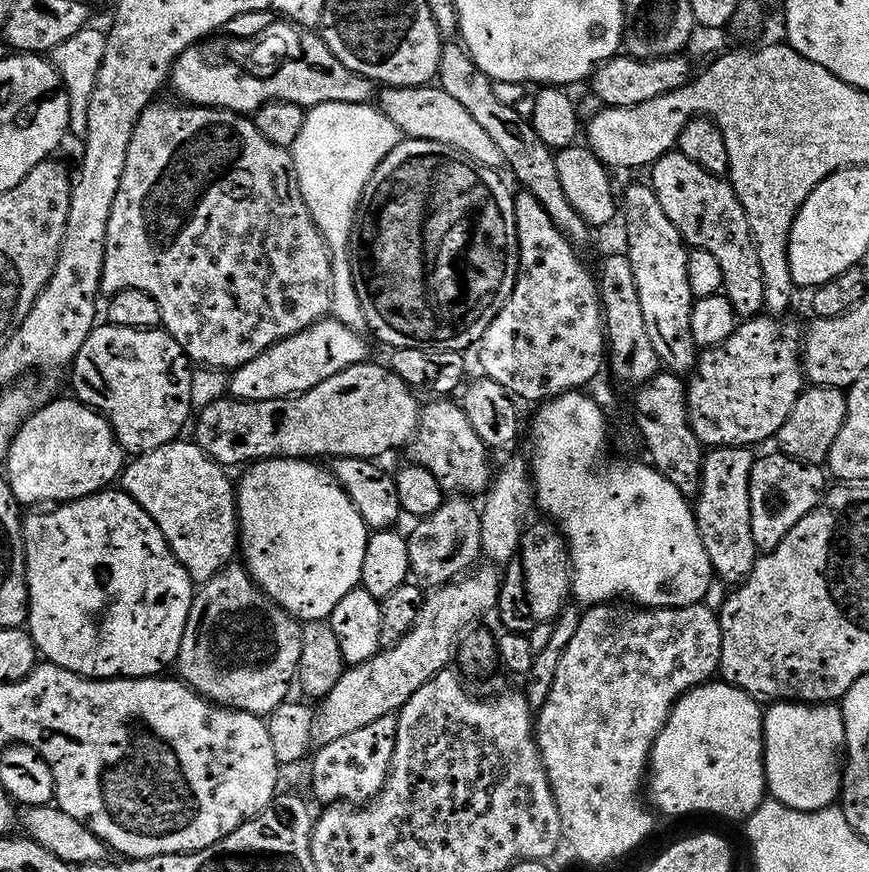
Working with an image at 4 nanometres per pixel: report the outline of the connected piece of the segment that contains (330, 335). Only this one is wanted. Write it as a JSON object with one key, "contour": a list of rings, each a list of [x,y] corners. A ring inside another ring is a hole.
{"contour":[[[325,318],[258,354],[258,358],[246,362],[246,366],[235,369],[231,373],[230,396],[246,402],[262,402],[287,400],[289,396],[301,396],[314,390],[314,386],[322,386],[322,382],[334,378],[334,374],[342,374],[342,370],[350,370],[350,366],[358,366],[369,359],[368,344],[360,334],[338,319]]]}

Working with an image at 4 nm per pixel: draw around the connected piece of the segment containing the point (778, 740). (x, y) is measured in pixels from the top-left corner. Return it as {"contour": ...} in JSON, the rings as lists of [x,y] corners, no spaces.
{"contour":[[[776,702],[764,712],[764,778],[771,799],[799,812],[820,812],[842,796],[840,751],[846,748],[846,716],[835,703]]]}

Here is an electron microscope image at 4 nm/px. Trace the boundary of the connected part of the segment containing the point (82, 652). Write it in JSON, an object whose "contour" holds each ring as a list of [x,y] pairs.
{"contour":[[[105,490],[95,492],[81,500],[72,500],[69,504],[53,507],[51,510],[40,510],[37,516],[28,516],[24,520],[24,538],[22,545],[25,550],[26,574],[28,575],[28,620],[27,631],[36,644],[36,651],[49,664],[57,664],[85,676],[88,680],[143,680],[156,678],[168,667],[175,665],[180,658],[182,638],[186,634],[186,622],[190,618],[192,601],[194,599],[194,581],[188,571],[180,564],[180,559],[172,553],[172,547],[166,542],[162,530],[156,523],[122,490]]]}

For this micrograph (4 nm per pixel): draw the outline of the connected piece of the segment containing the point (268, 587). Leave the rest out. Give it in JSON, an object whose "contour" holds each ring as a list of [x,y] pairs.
{"contour":[[[273,458],[271,460],[261,460],[253,463],[247,469],[249,471],[241,480],[238,480],[236,489],[236,515],[238,517],[238,548],[242,553],[243,563],[246,565],[246,571],[253,580],[260,586],[261,592],[271,598],[273,602],[285,608],[291,616],[296,617],[301,622],[311,622],[313,620],[327,621],[329,616],[334,614],[338,604],[342,602],[346,594],[350,594],[355,588],[361,587],[363,563],[366,559],[366,548],[370,530],[363,520],[362,514],[358,514],[358,510],[354,506],[354,502],[350,502],[350,498],[346,494],[346,490],[342,490],[342,486],[336,477],[332,475],[327,467],[319,468],[319,463],[310,460],[301,460],[299,458]]]}

